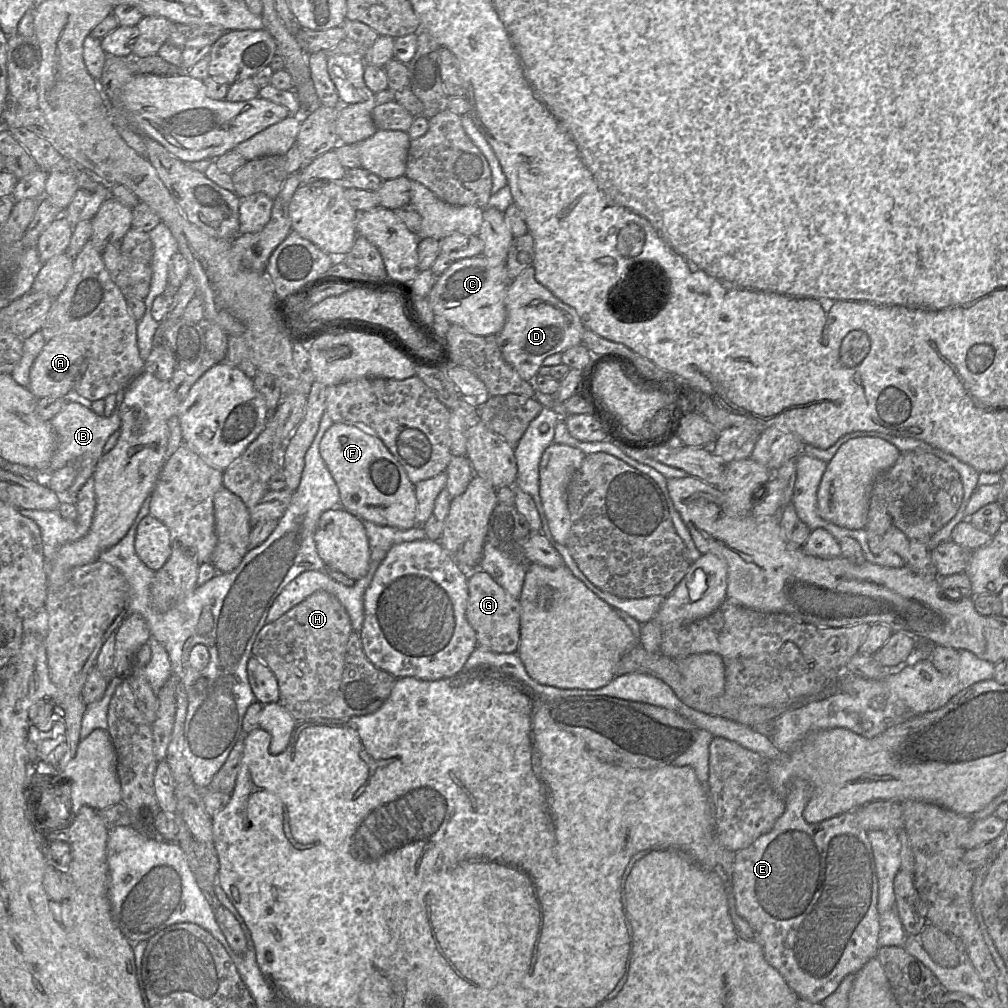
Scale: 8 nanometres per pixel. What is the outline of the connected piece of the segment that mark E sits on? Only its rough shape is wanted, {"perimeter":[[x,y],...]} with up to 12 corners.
{"perimeter":[[792,782],[736,852],[738,914],[801,998],[879,950],[867,832]]}

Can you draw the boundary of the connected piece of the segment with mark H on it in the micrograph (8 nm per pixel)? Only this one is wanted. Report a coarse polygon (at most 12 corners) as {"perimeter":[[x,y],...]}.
{"perimeter":[[320,590],[258,633],[280,701],[331,699],[353,632]]}

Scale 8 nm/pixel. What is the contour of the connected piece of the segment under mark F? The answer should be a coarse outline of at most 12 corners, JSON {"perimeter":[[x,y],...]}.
{"perimeter":[[333,423],[319,444],[340,506],[416,526],[414,484],[369,429]]}

